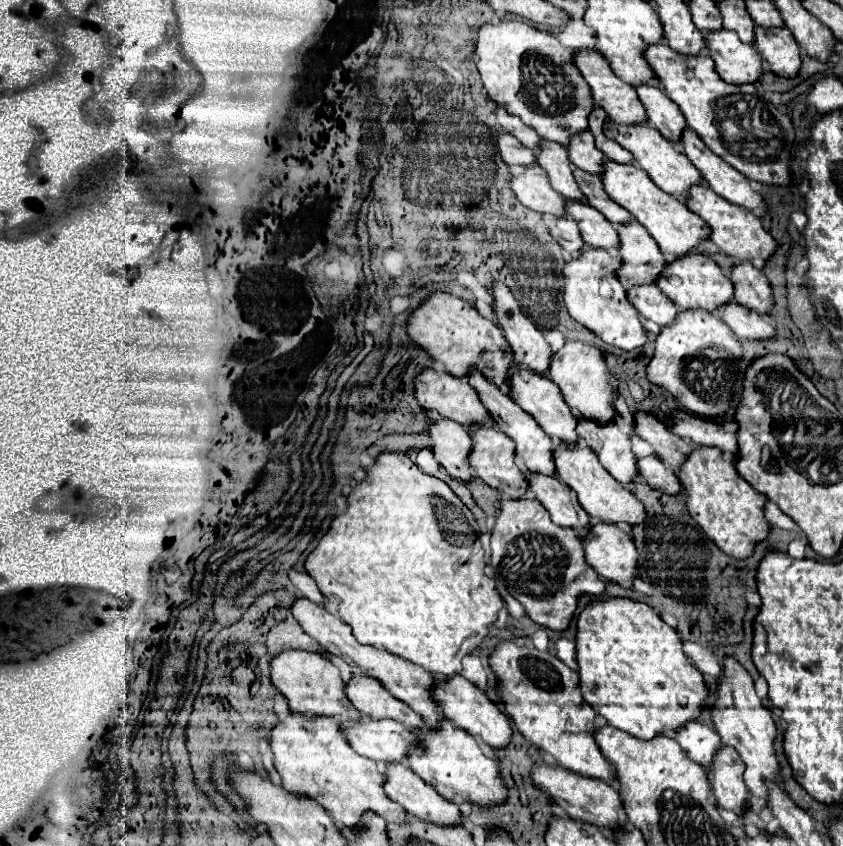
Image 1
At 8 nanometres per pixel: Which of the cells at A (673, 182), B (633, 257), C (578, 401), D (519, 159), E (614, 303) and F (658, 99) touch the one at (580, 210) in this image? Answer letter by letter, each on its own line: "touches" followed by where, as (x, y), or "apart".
A: apart
B: touches (618, 236)
C: apart
D: apart
E: touches (600, 248)
F: apart

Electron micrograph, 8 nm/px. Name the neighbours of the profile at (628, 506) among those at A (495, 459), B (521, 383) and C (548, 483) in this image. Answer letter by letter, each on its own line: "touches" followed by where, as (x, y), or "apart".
A: apart
B: touches (567, 444)
C: touches (577, 498)

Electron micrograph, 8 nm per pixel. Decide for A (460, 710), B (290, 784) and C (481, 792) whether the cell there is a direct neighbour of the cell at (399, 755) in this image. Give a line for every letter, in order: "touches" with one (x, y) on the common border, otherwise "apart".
A: apart
B: touches (356, 751)
C: touches (415, 747)

